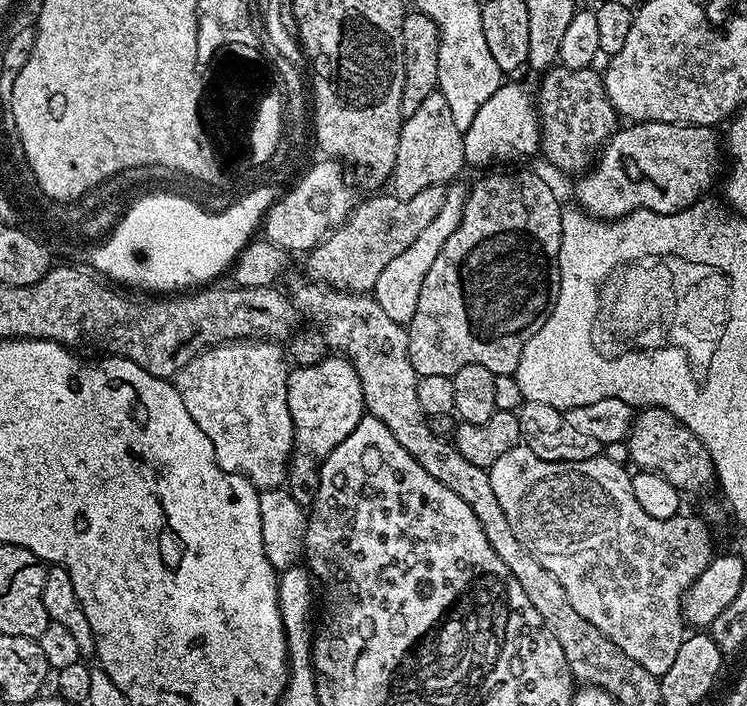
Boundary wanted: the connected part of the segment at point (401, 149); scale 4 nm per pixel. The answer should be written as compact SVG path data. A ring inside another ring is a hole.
M437 90L419 104L414 114L404 118L394 158L394 170L390 177L391 195L405 200L414 198L414 194L422 190L430 190L430 186L451 185L459 177L456 175L465 171L465 168L464 133L458 130L446 98L442 98Z

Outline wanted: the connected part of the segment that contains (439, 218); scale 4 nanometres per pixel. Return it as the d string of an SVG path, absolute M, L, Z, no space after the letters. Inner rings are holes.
M460 182L453 183L444 193L442 210L438 210L434 222L428 223L426 230L422 230L422 234L418 234L418 238L414 238L414 242L410 242L410 246L406 246L406 250L398 254L398 258L393 258L386 266L386 270L382 270L382 274L378 277L374 298L378 306L382 306L383 312L394 318L394 322L406 326L414 318L414 306L418 306L418 294L422 290L422 282L426 282L426 274L434 258L438 258L442 246L446 246L446 238L450 238L450 234L458 230L468 191L469 189L460 185Z

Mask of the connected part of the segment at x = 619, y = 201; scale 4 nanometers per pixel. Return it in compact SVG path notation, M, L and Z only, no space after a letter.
M649 120L624 127L604 143L595 157L596 165L594 160L576 184L575 203L588 215L597 220L619 220L639 208L674 214L711 193L708 191L720 172L720 156L722 160L722 140L716 137L715 127Z

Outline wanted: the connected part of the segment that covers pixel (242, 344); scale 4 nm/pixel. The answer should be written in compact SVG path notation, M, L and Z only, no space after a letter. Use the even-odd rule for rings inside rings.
M257 338L215 344L213 348L186 362L186 366L178 368L174 377L176 389L190 414L190 420L198 422L202 434L210 438L210 446L214 446L214 458L218 466L246 477L257 490L281 487L288 475L288 462L292 459L294 442L294 426L290 418L290 406L286 402L289 371L285 349L279 343Z

